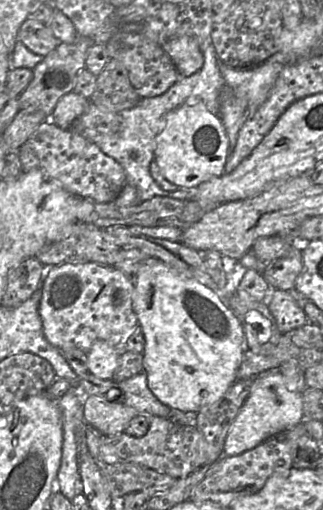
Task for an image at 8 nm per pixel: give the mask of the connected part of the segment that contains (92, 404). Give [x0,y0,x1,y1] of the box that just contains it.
[83,396,139,436]

